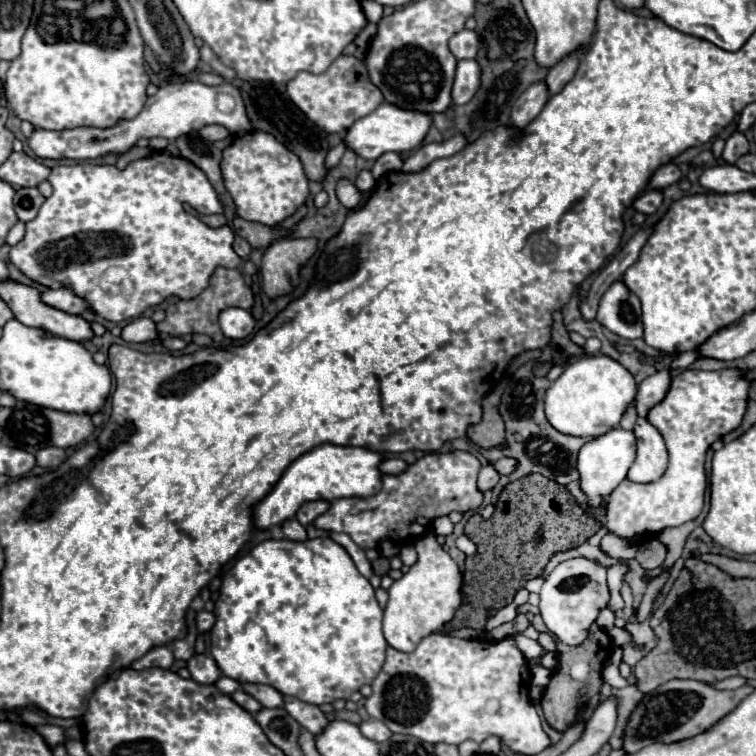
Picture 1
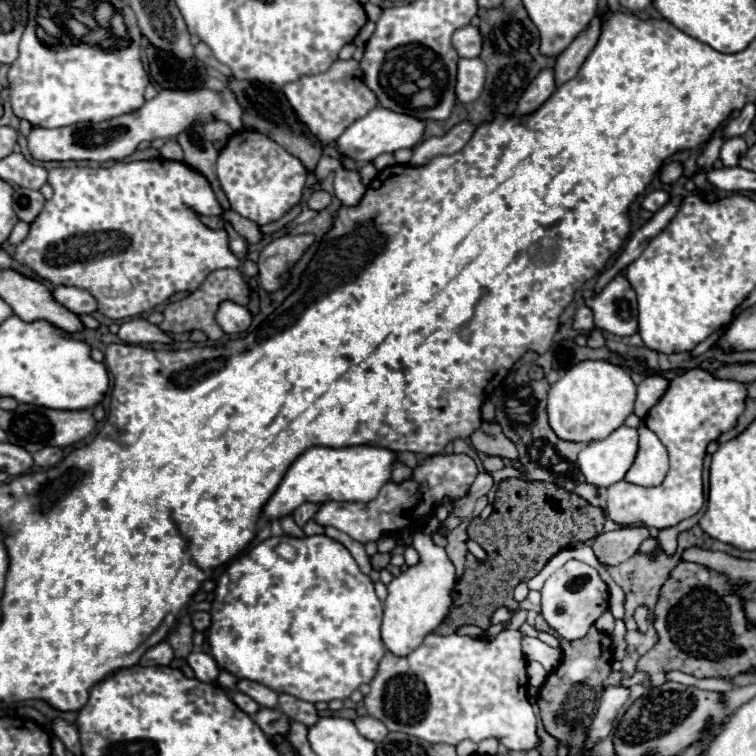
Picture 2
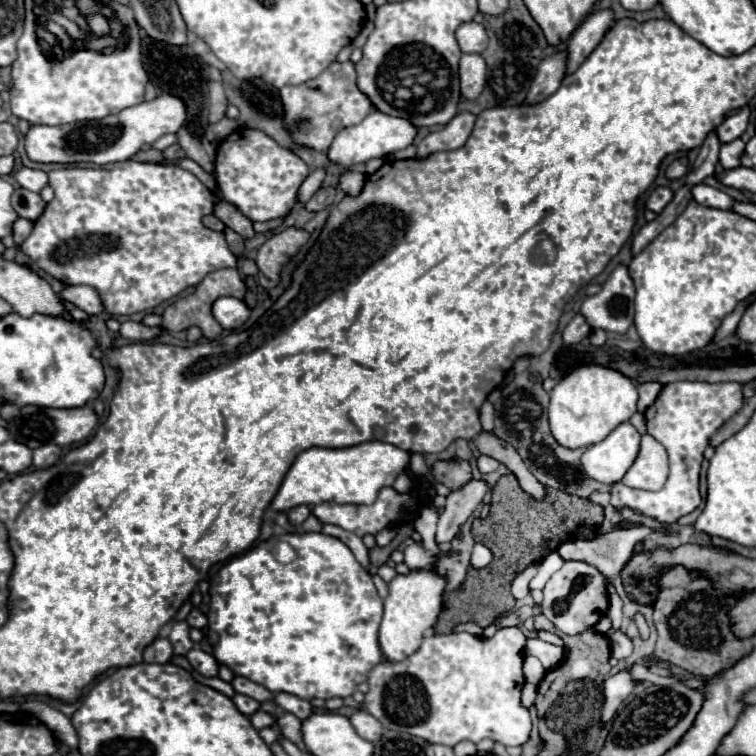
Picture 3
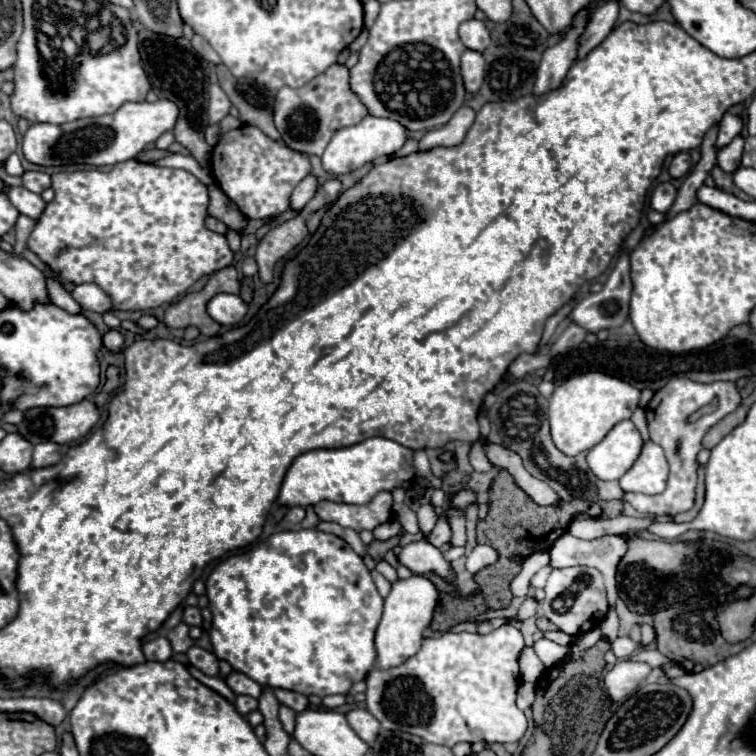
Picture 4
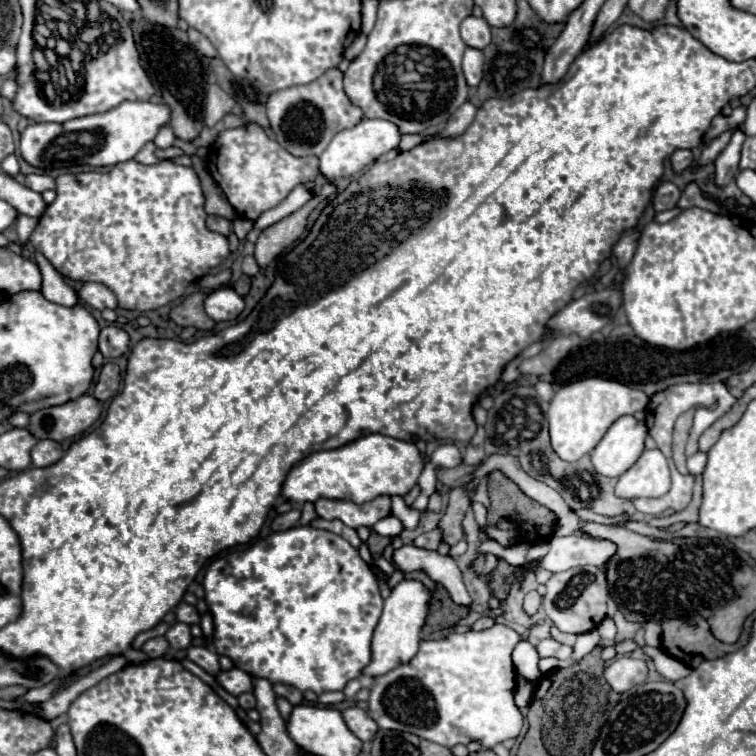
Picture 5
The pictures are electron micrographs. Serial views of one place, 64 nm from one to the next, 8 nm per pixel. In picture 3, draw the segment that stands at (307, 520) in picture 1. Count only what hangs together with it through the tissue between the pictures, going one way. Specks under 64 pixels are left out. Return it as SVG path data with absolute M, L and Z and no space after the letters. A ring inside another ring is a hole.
M298 506L298 508L292 508L290 512L288 512L288 520L294 524L294 526L300 526L308 516L312 514L312 510L310 510L310 506Z

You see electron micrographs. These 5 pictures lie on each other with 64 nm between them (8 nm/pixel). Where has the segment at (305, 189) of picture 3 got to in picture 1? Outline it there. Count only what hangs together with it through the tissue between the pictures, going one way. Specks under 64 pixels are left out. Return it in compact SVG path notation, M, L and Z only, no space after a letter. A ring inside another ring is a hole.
M342 140L336 148L332 148L332 150L328 152L328 156L326 156L326 166L328 166L328 168L334 168L334 166L340 162L344 150L346 150L346 144L344 144L344 140Z

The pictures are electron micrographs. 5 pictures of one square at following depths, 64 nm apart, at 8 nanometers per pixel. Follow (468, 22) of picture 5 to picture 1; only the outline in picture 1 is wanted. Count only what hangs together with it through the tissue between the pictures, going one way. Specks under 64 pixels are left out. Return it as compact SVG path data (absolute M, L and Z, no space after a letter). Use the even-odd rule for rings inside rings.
M462 30L450 38L450 52L456 60L470 60L478 52L478 36L474 30Z

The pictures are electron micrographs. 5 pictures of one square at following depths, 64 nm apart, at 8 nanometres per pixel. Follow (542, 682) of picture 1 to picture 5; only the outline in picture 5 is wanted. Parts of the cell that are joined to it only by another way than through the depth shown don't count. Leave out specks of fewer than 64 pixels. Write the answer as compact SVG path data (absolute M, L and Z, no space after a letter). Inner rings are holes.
M520 642L516 648L514 648L514 652L512 652L512 662L514 662L514 666L516 666L516 672L520 674L520 676L524 676L528 682L536 682L540 676L542 676L542 672L540 672L540 668L538 668L538 662L540 662L540 658L538 658L538 652L536 652L536 648L530 644L530 642Z

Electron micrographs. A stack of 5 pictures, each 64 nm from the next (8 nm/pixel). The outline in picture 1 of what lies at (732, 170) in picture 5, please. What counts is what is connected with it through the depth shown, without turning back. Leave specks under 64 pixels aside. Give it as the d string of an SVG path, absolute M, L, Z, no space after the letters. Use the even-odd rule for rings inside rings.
M734 132L728 140L726 140L726 148L722 152L722 158L728 164L734 164L734 160L738 160L740 156L748 154L748 140L742 132Z

